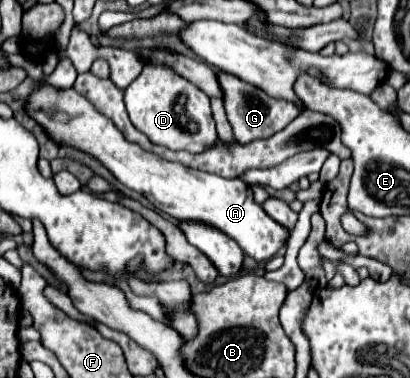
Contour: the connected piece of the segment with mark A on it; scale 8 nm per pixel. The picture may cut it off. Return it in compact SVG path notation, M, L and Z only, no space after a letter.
M39 81L39 87L35 87L25 101L25 111L45 129L49 139L53 139L57 145L67 145L91 155L105 169L109 169L119 183L147 197L147 201L163 213L179 221L205 221L221 229L225 235L237 241L245 255L257 261L271 259L289 239L289 231L281 229L281 225L267 217L263 207L253 201L251 187L241 179L223 179L143 151L139 145L127 141L113 125L113 121L97 113L95 105L79 95L73 87L57 89L47 81Z

